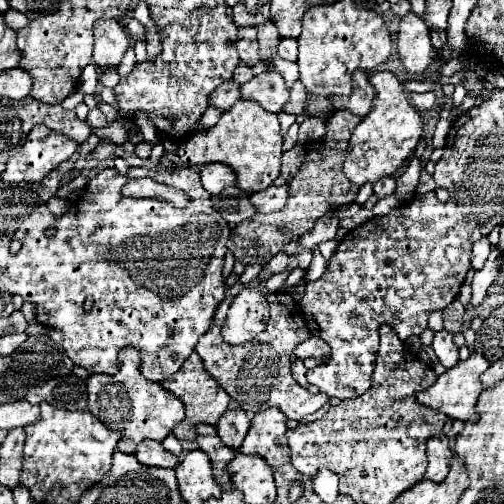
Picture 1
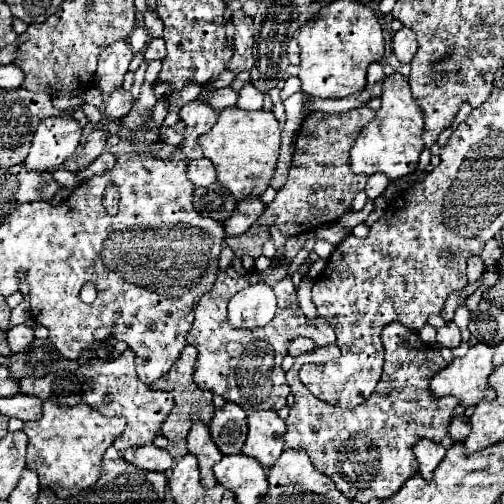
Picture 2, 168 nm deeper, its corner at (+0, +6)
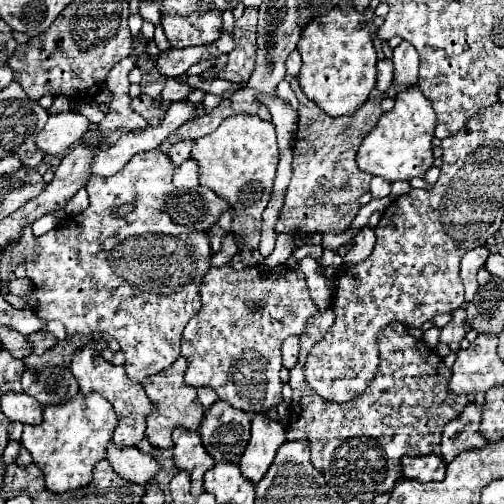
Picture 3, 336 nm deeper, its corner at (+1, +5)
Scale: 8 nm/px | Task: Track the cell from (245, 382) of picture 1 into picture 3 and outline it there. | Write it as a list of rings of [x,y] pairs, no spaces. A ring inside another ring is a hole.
[[[229,266],[211,268],[201,284],[201,310],[185,326],[181,338],[181,356],[189,362],[185,382],[201,388],[213,388],[221,400],[245,412],[257,412],[279,404],[281,400],[281,342],[287,336],[299,336],[309,316],[317,312],[315,302],[309,296],[305,274],[301,270],[289,270],[287,266],[253,266],[245,270],[233,270]],[[253,304],[261,308],[261,314],[249,310]]]

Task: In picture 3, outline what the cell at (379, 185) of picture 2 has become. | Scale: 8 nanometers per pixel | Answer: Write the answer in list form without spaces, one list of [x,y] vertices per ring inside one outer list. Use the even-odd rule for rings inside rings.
[[[373,178],[371,180],[373,198],[385,198],[385,196],[389,196],[389,192],[391,192],[391,184],[387,180],[383,180],[383,178]]]

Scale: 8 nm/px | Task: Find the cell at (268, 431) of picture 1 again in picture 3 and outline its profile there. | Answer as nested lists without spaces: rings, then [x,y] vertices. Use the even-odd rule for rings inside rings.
[[[255,414],[251,424],[251,440],[241,456],[239,468],[249,482],[257,484],[269,470],[277,448],[285,442],[285,428],[261,414]]]

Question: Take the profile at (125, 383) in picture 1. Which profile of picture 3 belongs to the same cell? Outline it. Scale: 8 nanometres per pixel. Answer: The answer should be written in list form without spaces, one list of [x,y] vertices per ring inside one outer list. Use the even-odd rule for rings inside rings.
[[[97,342],[75,352],[75,356],[71,360],[71,372],[79,382],[81,394],[99,392],[113,404],[113,410],[117,414],[117,426],[113,430],[113,442],[115,444],[135,446],[139,440],[145,438],[145,418],[153,406],[151,406],[143,386],[137,382],[131,382],[129,376],[125,374],[123,366],[115,366],[115,364],[107,362],[103,356],[97,356]]]

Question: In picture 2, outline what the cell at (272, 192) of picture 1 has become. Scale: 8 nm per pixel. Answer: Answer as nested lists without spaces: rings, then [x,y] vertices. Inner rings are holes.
[[[246,197],[246,201],[238,201],[236,211],[232,217],[224,223],[226,235],[240,235],[246,229],[250,229],[258,217],[264,213],[266,205],[260,201],[260,197]]]

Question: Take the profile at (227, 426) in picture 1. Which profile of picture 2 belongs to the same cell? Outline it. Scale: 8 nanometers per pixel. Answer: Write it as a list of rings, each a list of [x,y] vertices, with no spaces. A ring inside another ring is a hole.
[[[226,403],[222,409],[216,409],[210,421],[210,433],[224,455],[240,453],[248,433],[244,409],[236,403]]]

